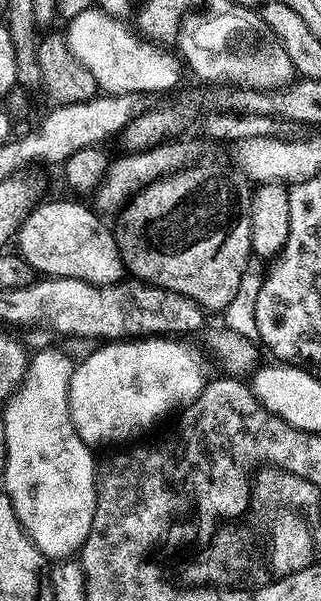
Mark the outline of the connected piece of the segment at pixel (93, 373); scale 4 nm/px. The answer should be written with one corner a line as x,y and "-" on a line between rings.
140,336
133,337
128,340
109,340
98,350
93,350
86,356
82,362
78,361
73,368
73,374
69,378
69,415
75,424
75,432
79,432
81,439
86,442
90,448
98,448
97,446
109,446
112,442
125,442
128,438
133,438
136,434
141,434
144,430
149,430
156,424
160,418
165,418
169,413
180,412
203,392
203,388
207,383
205,376
205,358
193,346
188,346
188,341
182,340
177,336

